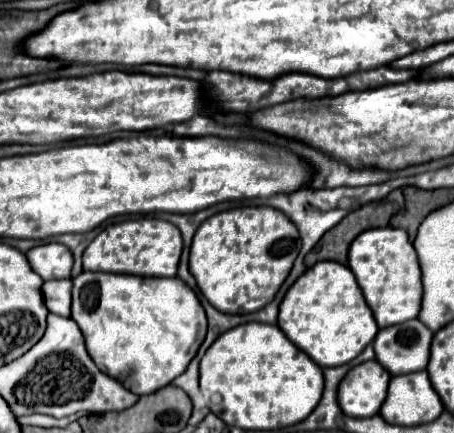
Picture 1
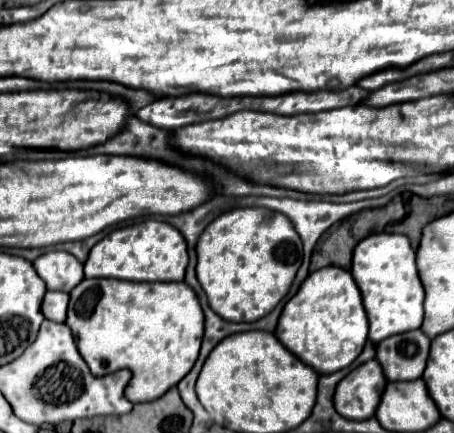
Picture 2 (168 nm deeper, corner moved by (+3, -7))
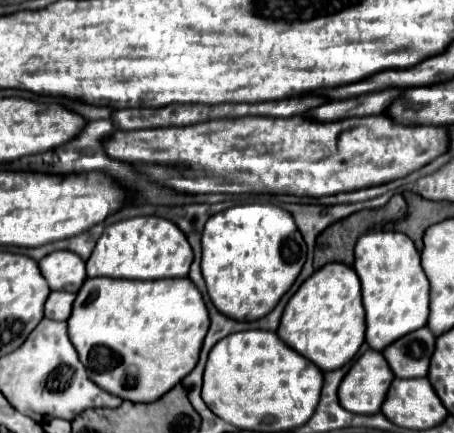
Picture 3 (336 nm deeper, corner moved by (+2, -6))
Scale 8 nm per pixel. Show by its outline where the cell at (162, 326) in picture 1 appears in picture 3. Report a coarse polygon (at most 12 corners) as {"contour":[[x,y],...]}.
{"contour":[[87,278],[67,322],[97,386],[155,402],[195,368],[191,278]]}

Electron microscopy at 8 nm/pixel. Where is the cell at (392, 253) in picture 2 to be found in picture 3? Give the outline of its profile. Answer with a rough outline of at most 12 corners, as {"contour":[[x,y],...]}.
{"contour":[[367,232],[353,264],[365,340],[427,324],[429,280],[401,232]]}

